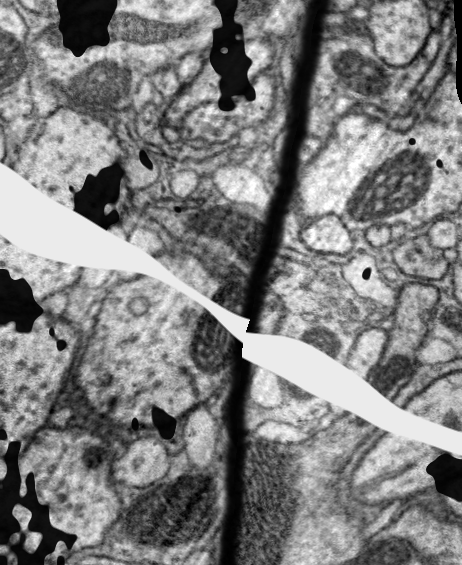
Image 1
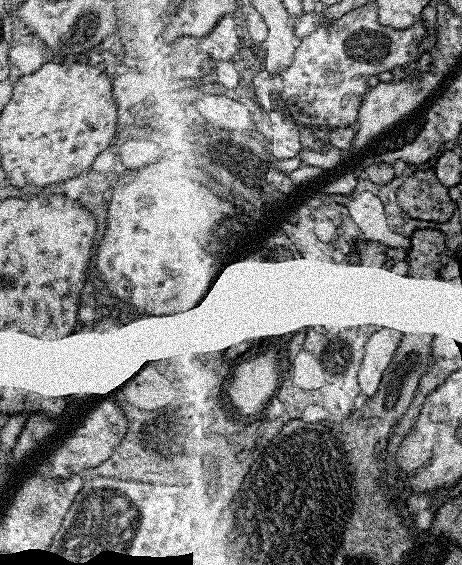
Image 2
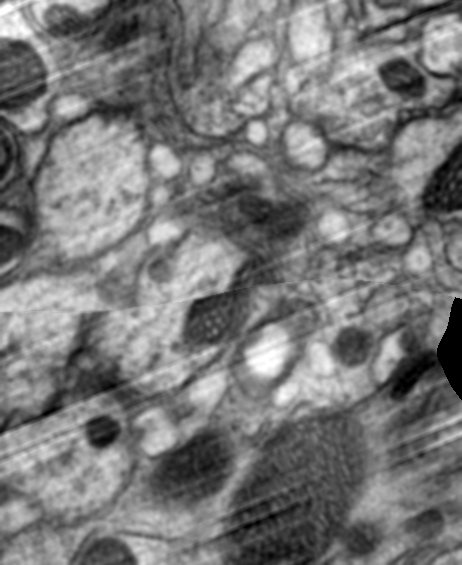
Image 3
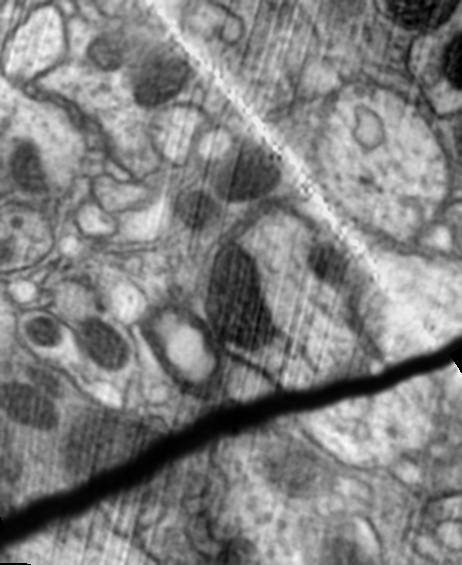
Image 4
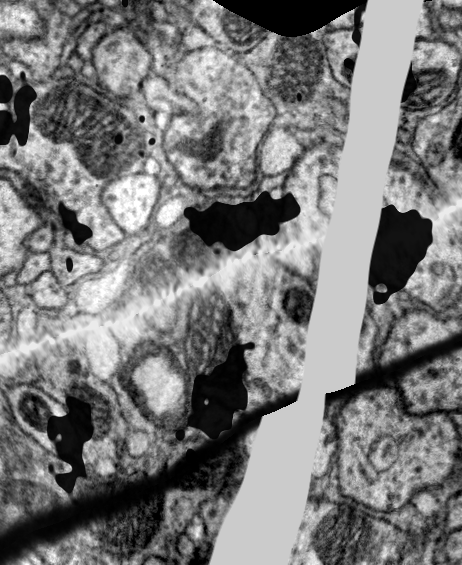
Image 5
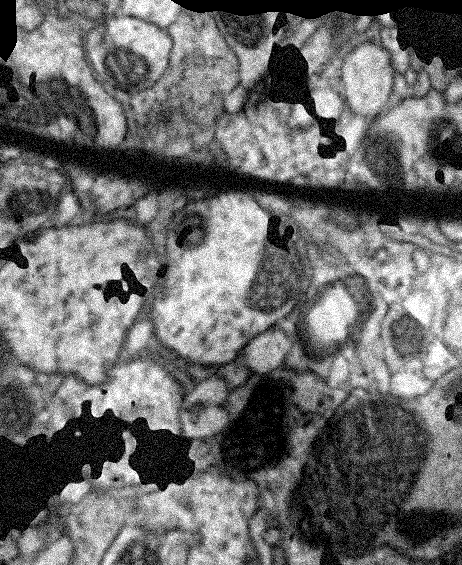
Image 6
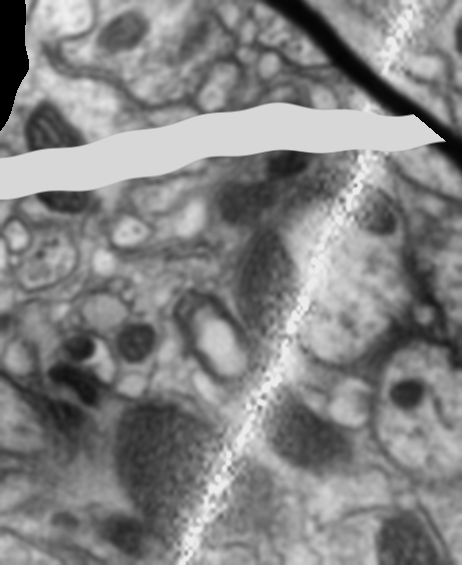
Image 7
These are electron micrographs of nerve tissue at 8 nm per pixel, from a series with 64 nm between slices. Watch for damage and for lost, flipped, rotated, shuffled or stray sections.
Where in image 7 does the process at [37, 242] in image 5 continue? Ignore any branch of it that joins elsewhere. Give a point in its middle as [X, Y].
[133, 121]

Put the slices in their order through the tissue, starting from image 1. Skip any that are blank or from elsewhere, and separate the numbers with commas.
1, 2, 3, 7, 6, 4, 5

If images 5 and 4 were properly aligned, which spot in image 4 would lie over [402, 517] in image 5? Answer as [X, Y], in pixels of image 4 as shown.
[377, 478]

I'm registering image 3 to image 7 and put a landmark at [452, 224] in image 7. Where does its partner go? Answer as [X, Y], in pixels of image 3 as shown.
[96, 277]

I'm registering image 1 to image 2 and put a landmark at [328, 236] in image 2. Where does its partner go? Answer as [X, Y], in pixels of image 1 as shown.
[321, 288]

